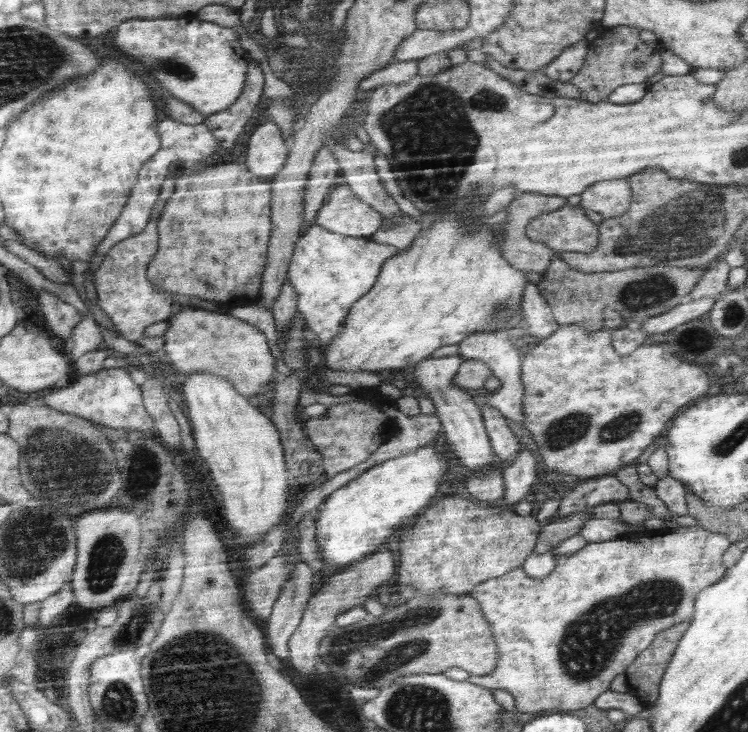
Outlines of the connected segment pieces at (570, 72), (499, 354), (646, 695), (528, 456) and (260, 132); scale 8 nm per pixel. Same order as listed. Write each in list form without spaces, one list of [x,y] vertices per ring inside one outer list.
[[[583,39],[569,46],[555,61],[544,67],[543,73],[552,80],[569,81],[584,64],[587,55],[587,41]]]
[[[500,330],[500,332],[478,332],[470,334],[468,338],[458,344],[458,354],[464,360],[480,359],[488,363],[491,368],[493,377],[499,380],[499,389],[491,394],[490,398],[484,397],[482,403],[490,405],[498,409],[508,420],[524,426],[524,411],[522,411],[522,404],[524,404],[524,385],[522,385],[522,354],[523,347],[521,345],[514,345],[510,338],[506,338],[506,333],[510,330]]]
[[[684,621],[659,633],[649,649],[642,652],[626,670],[629,689],[640,698],[644,708],[657,702],[664,670],[688,626],[690,621]]]
[[[520,444],[512,465],[502,471],[502,477],[505,478],[505,496],[499,503],[514,510],[516,503],[526,499],[532,482],[536,478],[536,472],[538,470],[534,453],[526,445]]]
[[[274,122],[258,126],[249,138],[245,166],[260,179],[272,180],[286,166],[290,154],[289,143]]]

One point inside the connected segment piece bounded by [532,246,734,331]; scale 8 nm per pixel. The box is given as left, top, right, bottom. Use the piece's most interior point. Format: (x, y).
(638, 294)

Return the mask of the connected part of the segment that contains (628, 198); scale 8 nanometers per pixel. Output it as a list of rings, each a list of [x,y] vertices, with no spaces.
[[[626,178],[596,182],[580,196],[582,208],[598,212],[603,218],[620,217],[633,202],[633,192]]]

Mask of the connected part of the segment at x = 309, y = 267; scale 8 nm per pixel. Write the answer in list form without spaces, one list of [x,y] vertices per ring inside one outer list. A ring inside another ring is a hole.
[[[317,225],[297,240],[287,278],[298,291],[297,310],[322,344],[327,345],[340,334],[353,305],[377,284],[382,265],[396,253],[400,253],[399,248],[386,241],[345,236]]]

